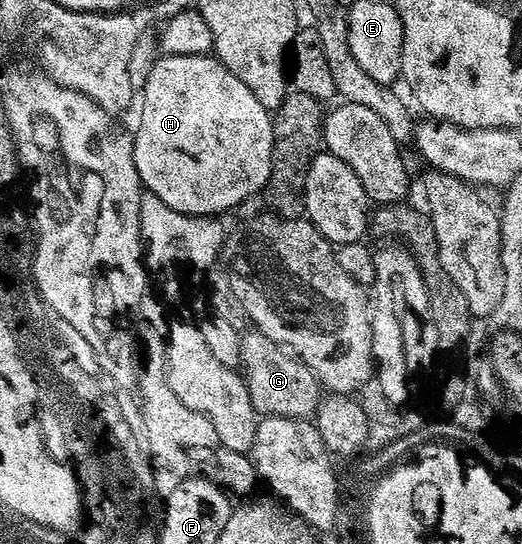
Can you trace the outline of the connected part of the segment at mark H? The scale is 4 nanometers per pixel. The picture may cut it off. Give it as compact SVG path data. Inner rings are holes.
M168 54L159 57L155 67L152 68L152 72L148 75L147 82L140 89L140 101L143 106L140 128L133 131L132 134L136 172L140 176L143 187L153 197L160 199L164 204L168 204L168 208L172 208L181 214L195 216L222 214L225 210L230 210L233 206L240 205L245 198L252 197L257 190L258 193L265 191L266 181L270 175L272 156L274 155L274 124L271 111L266 110L264 104L260 104L260 100L256 100L256 96L252 96L252 92L248 87L229 68L219 62L217 57L210 54L193 54L192 56Z

